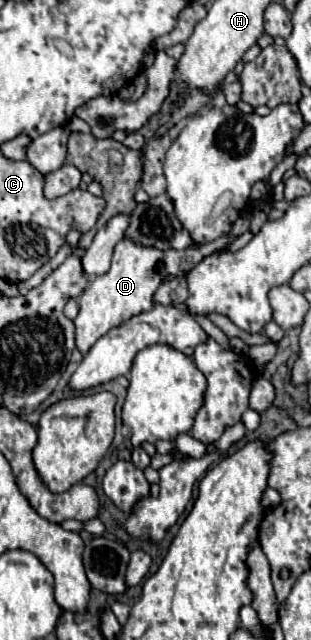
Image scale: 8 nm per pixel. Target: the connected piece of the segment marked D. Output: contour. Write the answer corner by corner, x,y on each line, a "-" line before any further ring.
123,239
117,243
111,269
105,275
97,275
87,289
81,295
79,303
79,315
73,321
75,323
75,343
77,349
85,355
93,343
103,337
111,327
121,325
125,319
139,315
143,311
149,311
153,307
153,293
163,283
167,275
171,275
171,269
193,269
205,255
217,251
221,245
229,245
227,241
217,239
215,243
187,247
183,251
177,249
155,249
155,247
141,247
133,243
131,239

